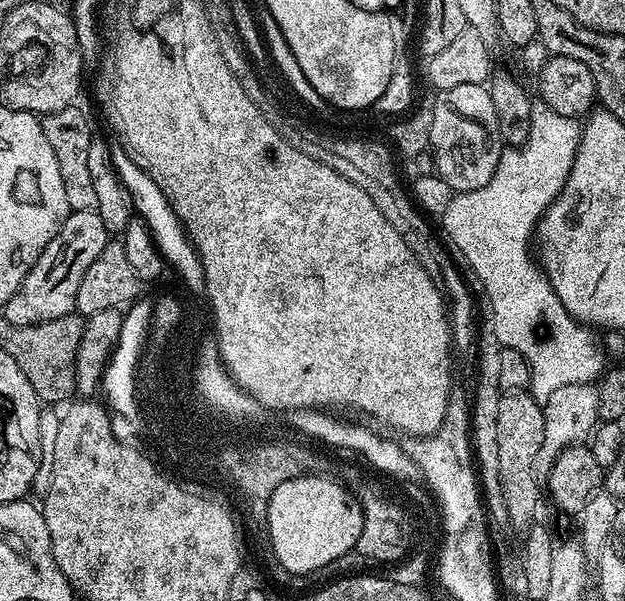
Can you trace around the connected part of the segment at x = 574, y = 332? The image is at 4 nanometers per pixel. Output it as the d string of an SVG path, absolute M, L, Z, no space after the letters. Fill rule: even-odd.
M545 108L531 109L530 135L526 143L520 148L503 149L496 172L492 172L492 180L488 180L488 184L479 190L455 193L440 216L440 222L450 237L449 245L454 250L464 252L468 264L472 264L476 276L480 276L484 284L485 301L492 308L496 340L501 346L520 352L530 369L528 393L541 403L546 402L556 388L564 388L564 384L597 383L608 366L607 355L599 340L597 342L590 335L593 333L583 323L576 321L564 304L560 304L560 296L556 296L552 284L547 280L546 271L532 257L532 239L538 222L564 188L581 136L579 119L560 116Z

